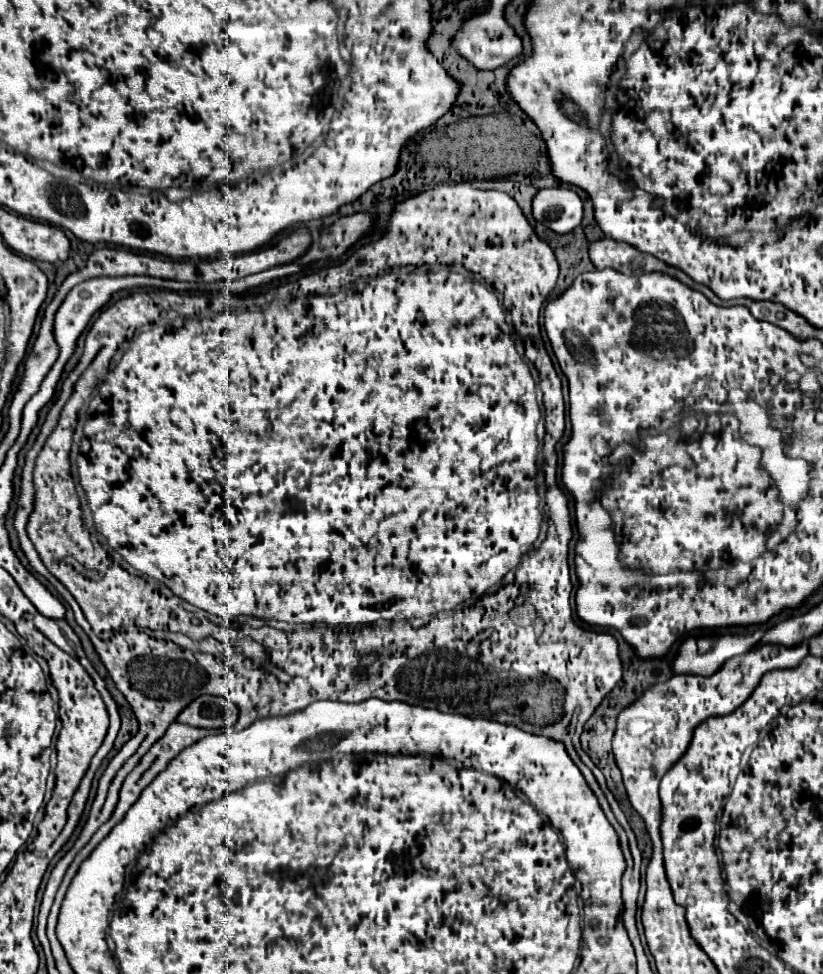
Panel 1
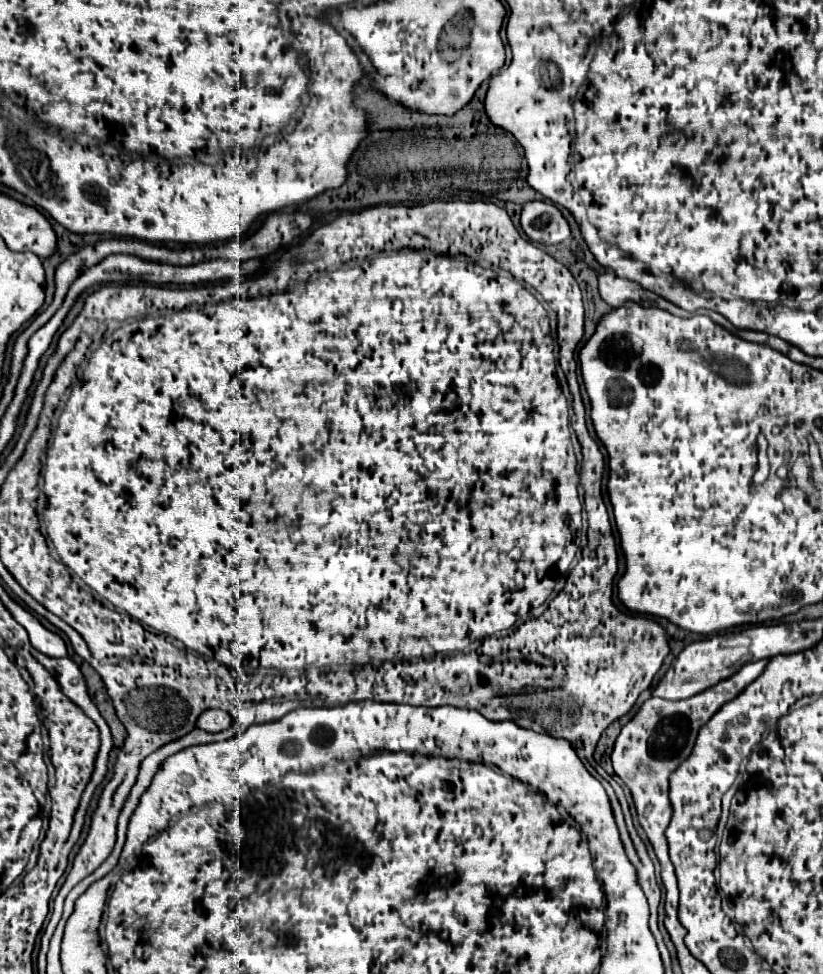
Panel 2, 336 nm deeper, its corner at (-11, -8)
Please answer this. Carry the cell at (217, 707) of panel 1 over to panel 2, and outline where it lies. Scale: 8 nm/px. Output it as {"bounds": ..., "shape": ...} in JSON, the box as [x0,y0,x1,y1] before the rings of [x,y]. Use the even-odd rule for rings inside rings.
{"bounds":[197,709,231,733],"shape":[[[207,709],[199,719],[197,719],[197,727],[209,733],[217,733],[217,731],[225,731],[231,725],[231,715],[227,711],[221,709]]]}

